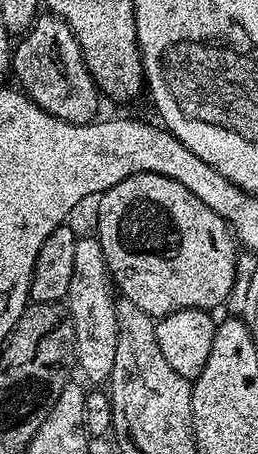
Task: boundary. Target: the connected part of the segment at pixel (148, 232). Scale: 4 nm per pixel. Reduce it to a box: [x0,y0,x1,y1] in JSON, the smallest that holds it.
[96,173,238,317]

